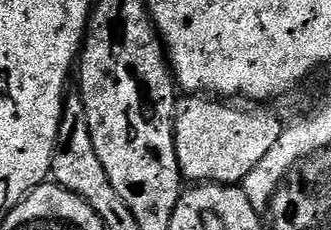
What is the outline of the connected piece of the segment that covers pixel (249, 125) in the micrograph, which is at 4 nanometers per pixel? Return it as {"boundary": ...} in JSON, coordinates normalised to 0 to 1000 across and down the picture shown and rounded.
{"boundary":[[[574,404],[550,426],[541,426],[526,452],[526,609],[532,613],[532,683],[544,717],[544,752],[550,757],[553,783],[574,804],[656,804],[662,813],[728,804],[740,774],[749,770],[749,752],[758,752],[761,735],[767,735],[773,717],[782,717],[785,700],[807,678],[822,630],[831,630],[834,613],[846,609],[858,565],[858,535],[840,522],[837,491],[816,470],[825,465],[816,457],[731,457],[743,465],[716,465],[716,457],[707,452],[716,443],[674,439],[659,422],[613,422],[598,404]]]}

